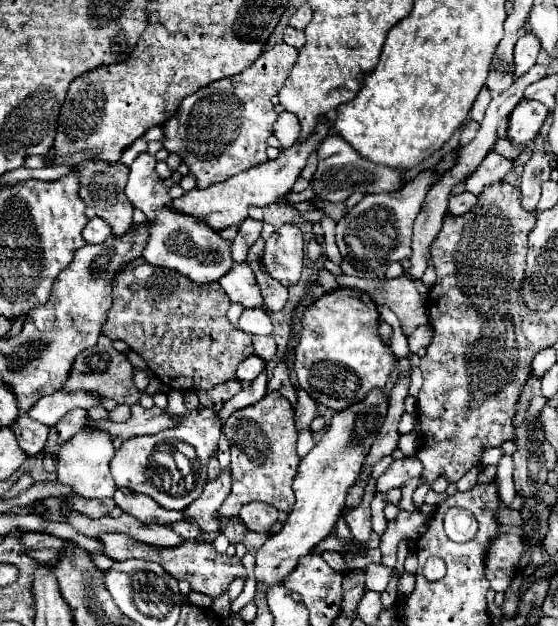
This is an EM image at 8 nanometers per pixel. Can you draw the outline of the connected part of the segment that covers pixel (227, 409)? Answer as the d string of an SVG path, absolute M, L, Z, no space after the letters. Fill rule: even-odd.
M265 367L256 381L252 381L252 383L250 383L248 387L244 387L238 395L234 395L230 401L226 401L226 405L224 405L222 411L218 413L218 415L220 415L220 421L224 423L224 421L226 421L226 415L234 413L234 409L244 407L244 405L250 405L250 403L256 403L256 401L264 395L264 391L266 391L266 381L268 381L268 377L267 368Z

